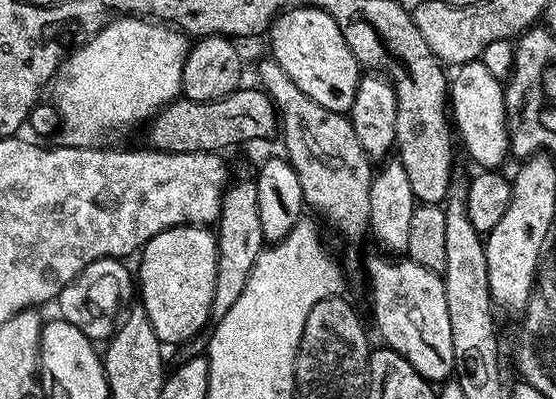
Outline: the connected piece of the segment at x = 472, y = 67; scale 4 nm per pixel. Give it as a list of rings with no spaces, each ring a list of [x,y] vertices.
[[[482,61],[464,63],[450,75],[450,119],[455,134],[464,142],[468,155],[480,169],[503,168],[504,158],[510,155],[508,118],[504,108],[504,87],[501,80],[486,69]]]

